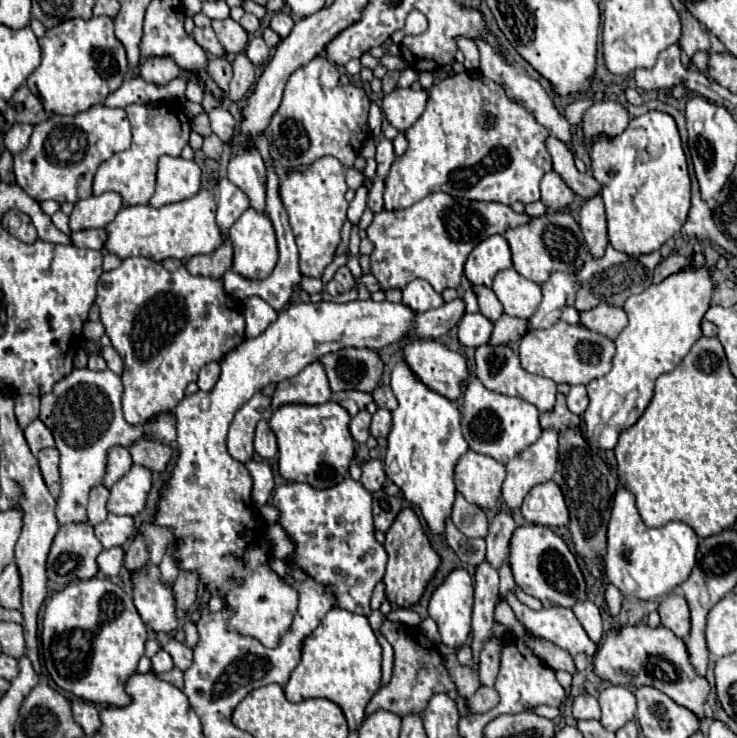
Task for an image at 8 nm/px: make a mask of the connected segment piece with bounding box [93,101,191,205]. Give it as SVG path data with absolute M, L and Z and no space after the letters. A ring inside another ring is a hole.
M167 101L149 103L149 105L129 105L127 117L133 129L133 141L129 151L121 151L101 163L93 177L93 195L101 195L105 191L115 191L121 195L123 205L147 205L155 191L155 173L157 161L163 155L177 157L181 149L189 143L191 125L185 111L179 111L175 105Z

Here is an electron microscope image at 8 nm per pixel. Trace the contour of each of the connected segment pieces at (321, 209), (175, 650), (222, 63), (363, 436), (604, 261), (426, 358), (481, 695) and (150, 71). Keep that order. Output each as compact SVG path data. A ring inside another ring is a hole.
M333 157L317 159L311 169L281 179L281 201L289 213L291 231L301 253L301 271L325 271L341 243L341 227L347 219L347 183L341 163Z
M171 639L169 643L163 645L163 649L171 655L175 667L179 667L181 671L185 671L185 669L191 667L191 663L193 663L193 651L191 651L187 645L183 645L183 643Z
M215 57L215 59L211 59L211 61L209 61L209 75L211 75L211 79L213 79L223 91L227 91L229 79L233 77L233 73L231 73L231 61L229 61L227 57Z
M367 409L359 411L353 419L351 419L351 435L357 443L365 443L369 437L369 425L371 425L371 415Z
M609 245L601 259L589 259L583 265L583 269L579 271L579 275L577 275L579 291L577 291L577 299L575 299L575 309L587 311L587 309L597 307L603 301L621 307L627 297L645 291L653 283L653 271L659 261L661 261L659 251L653 251L649 255L627 255L627 253L615 251Z
M413 341L403 351L413 373L439 395L455 401L467 379L465 357L437 341Z
M479 687L477 693L469 699L469 711L471 713L485 713L489 709L493 709L499 703L499 695L495 689L491 687Z
M147 59L141 65L141 79L145 79L147 83L161 87L175 77L179 77L179 71L177 67L173 67L173 63L169 63L169 59Z

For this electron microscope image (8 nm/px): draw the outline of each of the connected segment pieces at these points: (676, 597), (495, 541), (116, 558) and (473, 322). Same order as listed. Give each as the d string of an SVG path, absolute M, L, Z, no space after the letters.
M673 591L665 597L659 599L657 603L657 613L661 615L661 625L665 625L667 629L671 629L677 637L685 639L691 631L691 623L689 623L689 607L685 597L679 591Z
M499 511L495 519L489 523L489 535L485 537L487 541L487 561L499 569L501 563L507 561L509 555L509 539L515 531L515 521L509 513Z
M113 547L113 549L107 549L107 551L101 551L99 557L97 557L97 565L99 565L99 571L107 577L115 577L123 565L123 559L125 559L125 551L121 547Z
M467 313L457 325L457 339L465 347L479 347L487 343L493 333L493 323L481 313Z

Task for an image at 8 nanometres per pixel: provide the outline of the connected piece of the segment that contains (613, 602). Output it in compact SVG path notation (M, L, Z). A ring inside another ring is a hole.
M607 581L603 583L605 585L605 601L607 601L607 605L609 605L609 613L611 613L611 617L615 619L617 615L619 615L619 611L621 611L621 591L617 591L613 585L609 585Z

